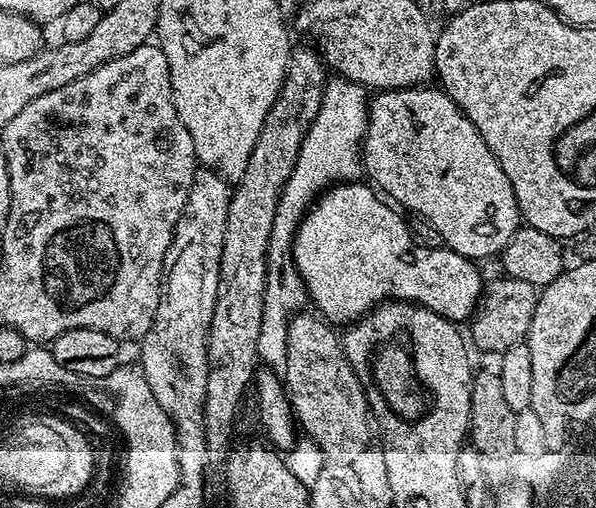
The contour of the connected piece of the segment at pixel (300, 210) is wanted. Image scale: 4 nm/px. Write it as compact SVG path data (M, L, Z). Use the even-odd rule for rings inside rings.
M336 75L324 86L321 109L317 117L309 123L305 137L301 141L297 161L289 179L285 182L274 215L273 230L270 231L267 253L267 289L264 293L261 337L258 339L259 360L273 370L283 370L286 363L286 339L288 323L297 311L306 305L304 281L292 258L292 244L296 229L313 202L325 190L337 183L352 183L362 173L362 146L368 130L369 94L363 85Z

